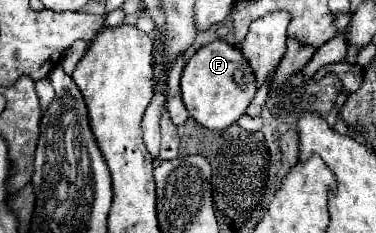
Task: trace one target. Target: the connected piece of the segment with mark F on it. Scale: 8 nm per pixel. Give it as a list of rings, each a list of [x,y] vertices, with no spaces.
[[[215,40],[193,54],[183,68],[181,90],[189,114],[209,130],[225,130],[237,122],[257,92],[255,76],[249,64],[245,64],[241,52],[225,40]]]

